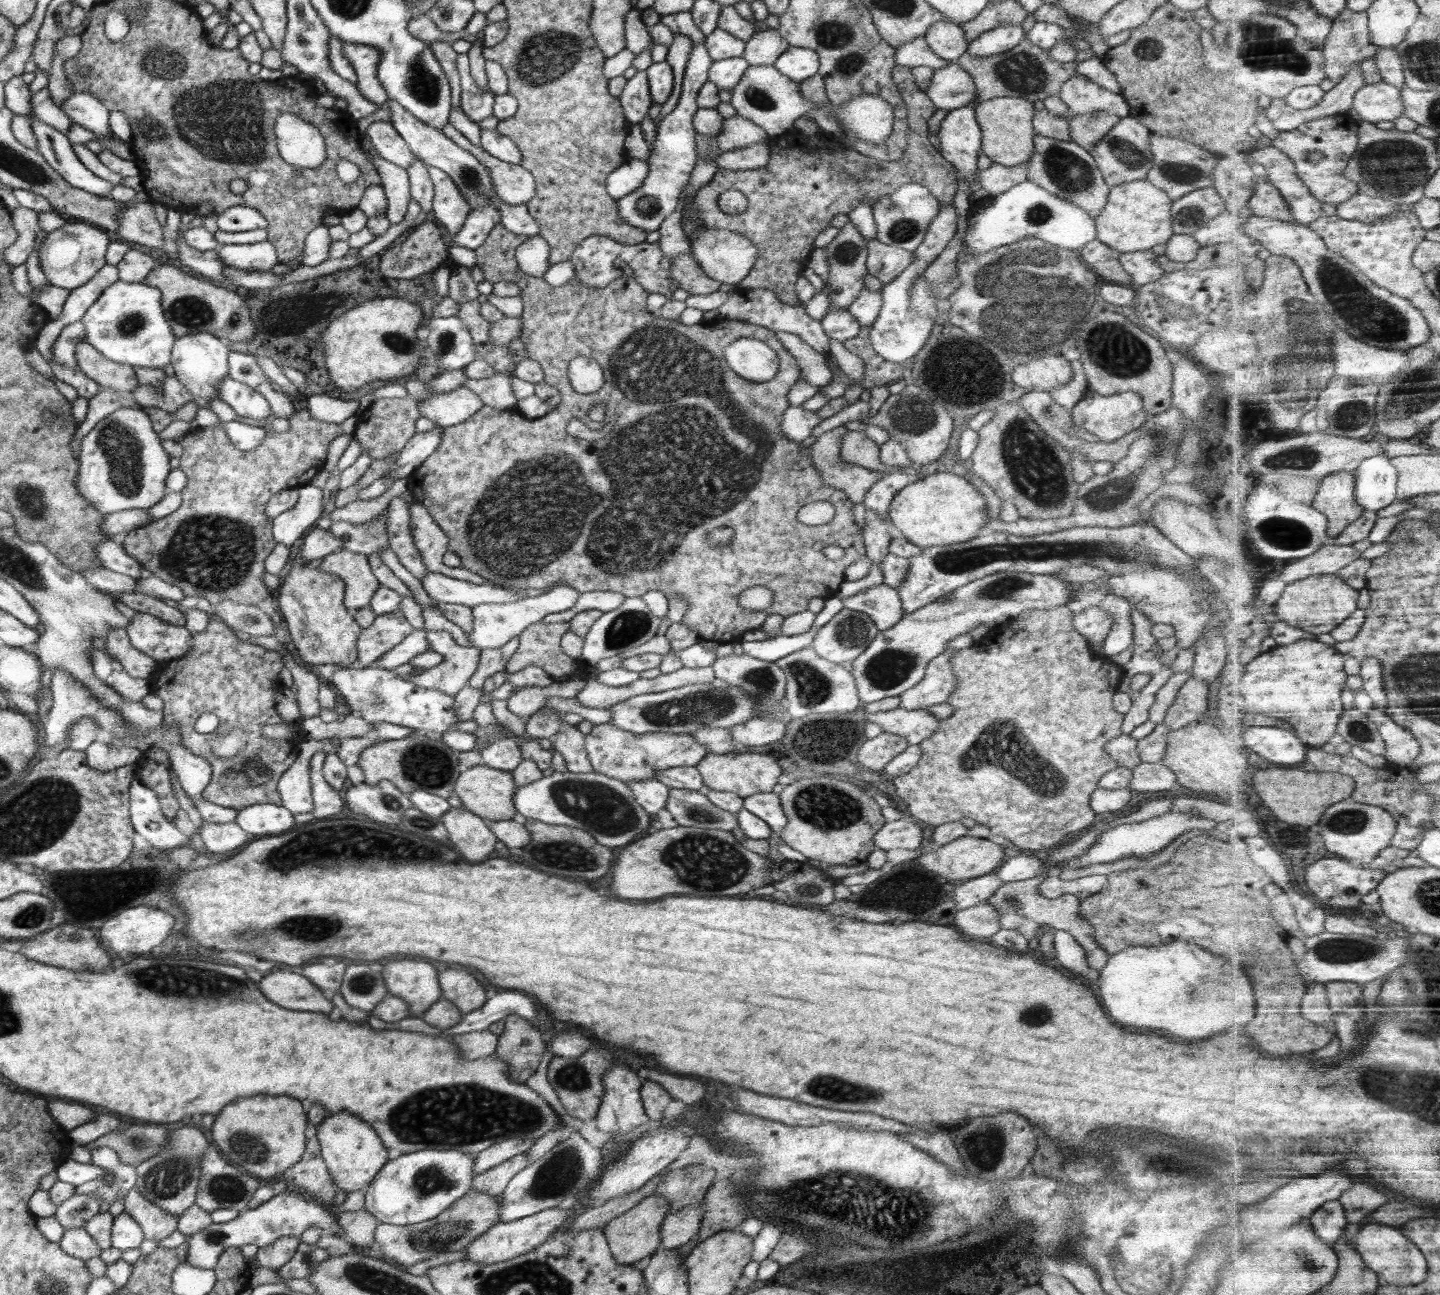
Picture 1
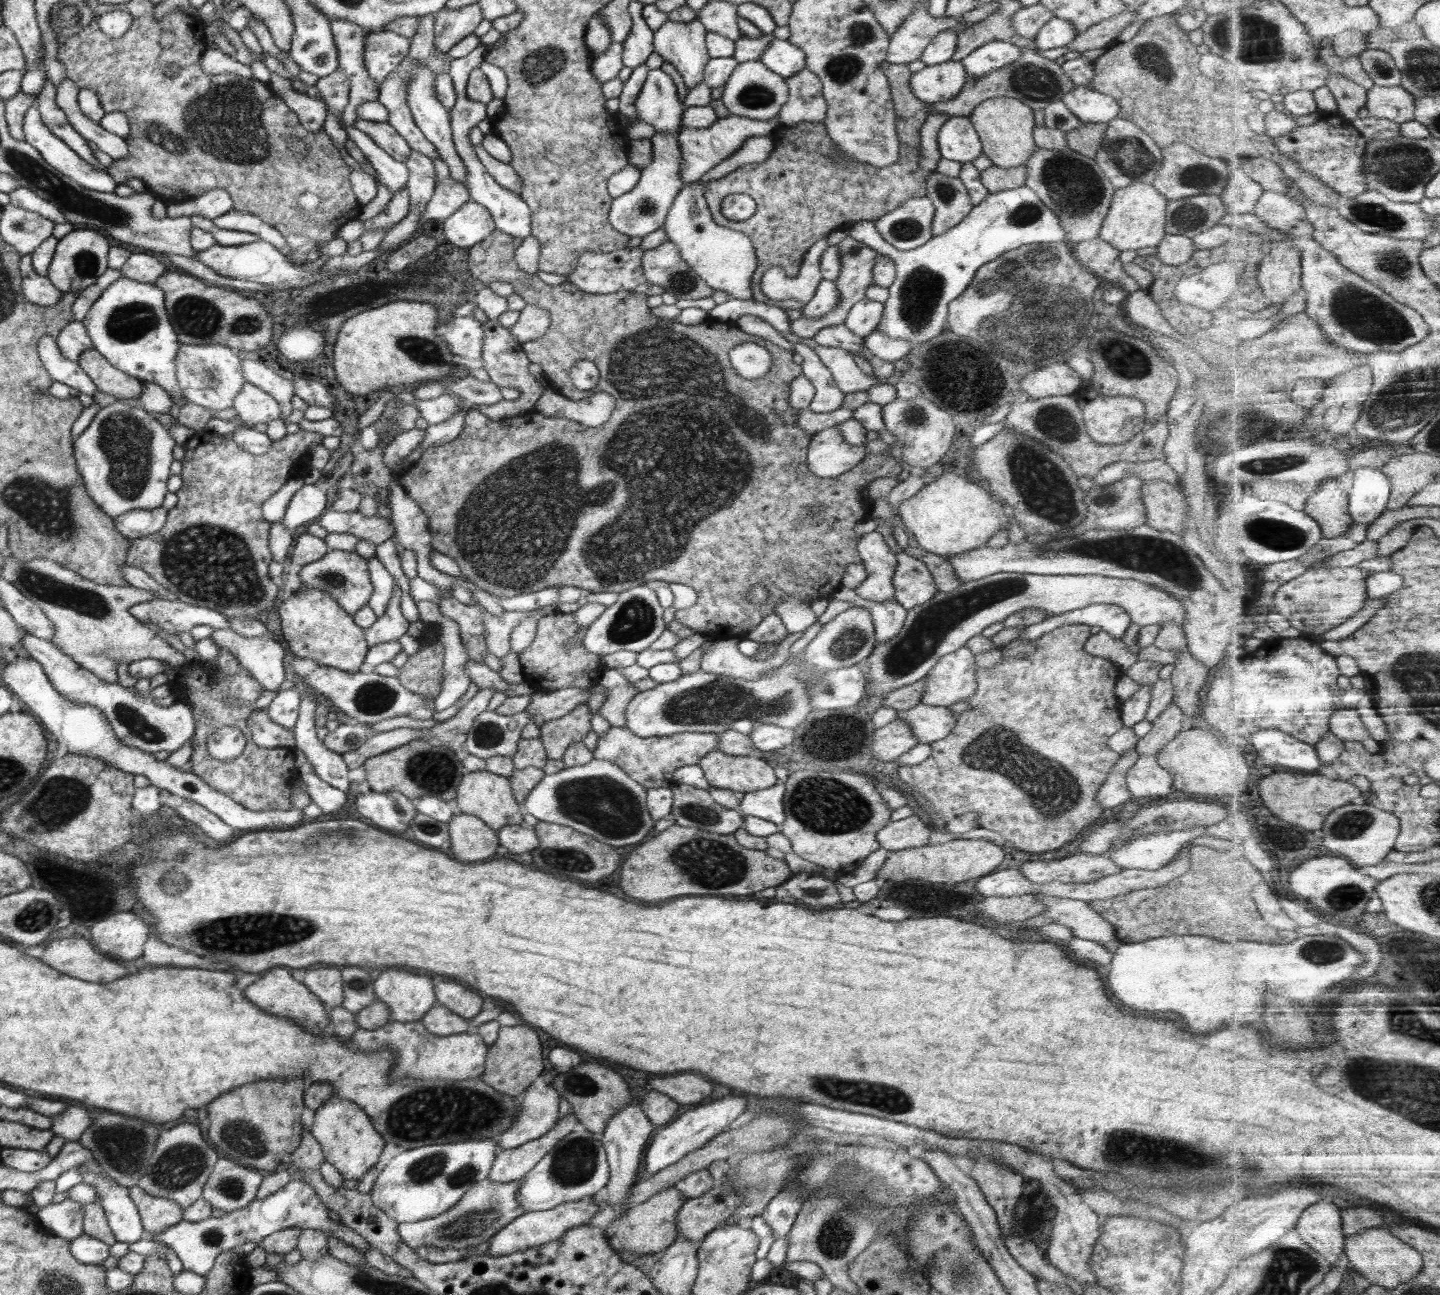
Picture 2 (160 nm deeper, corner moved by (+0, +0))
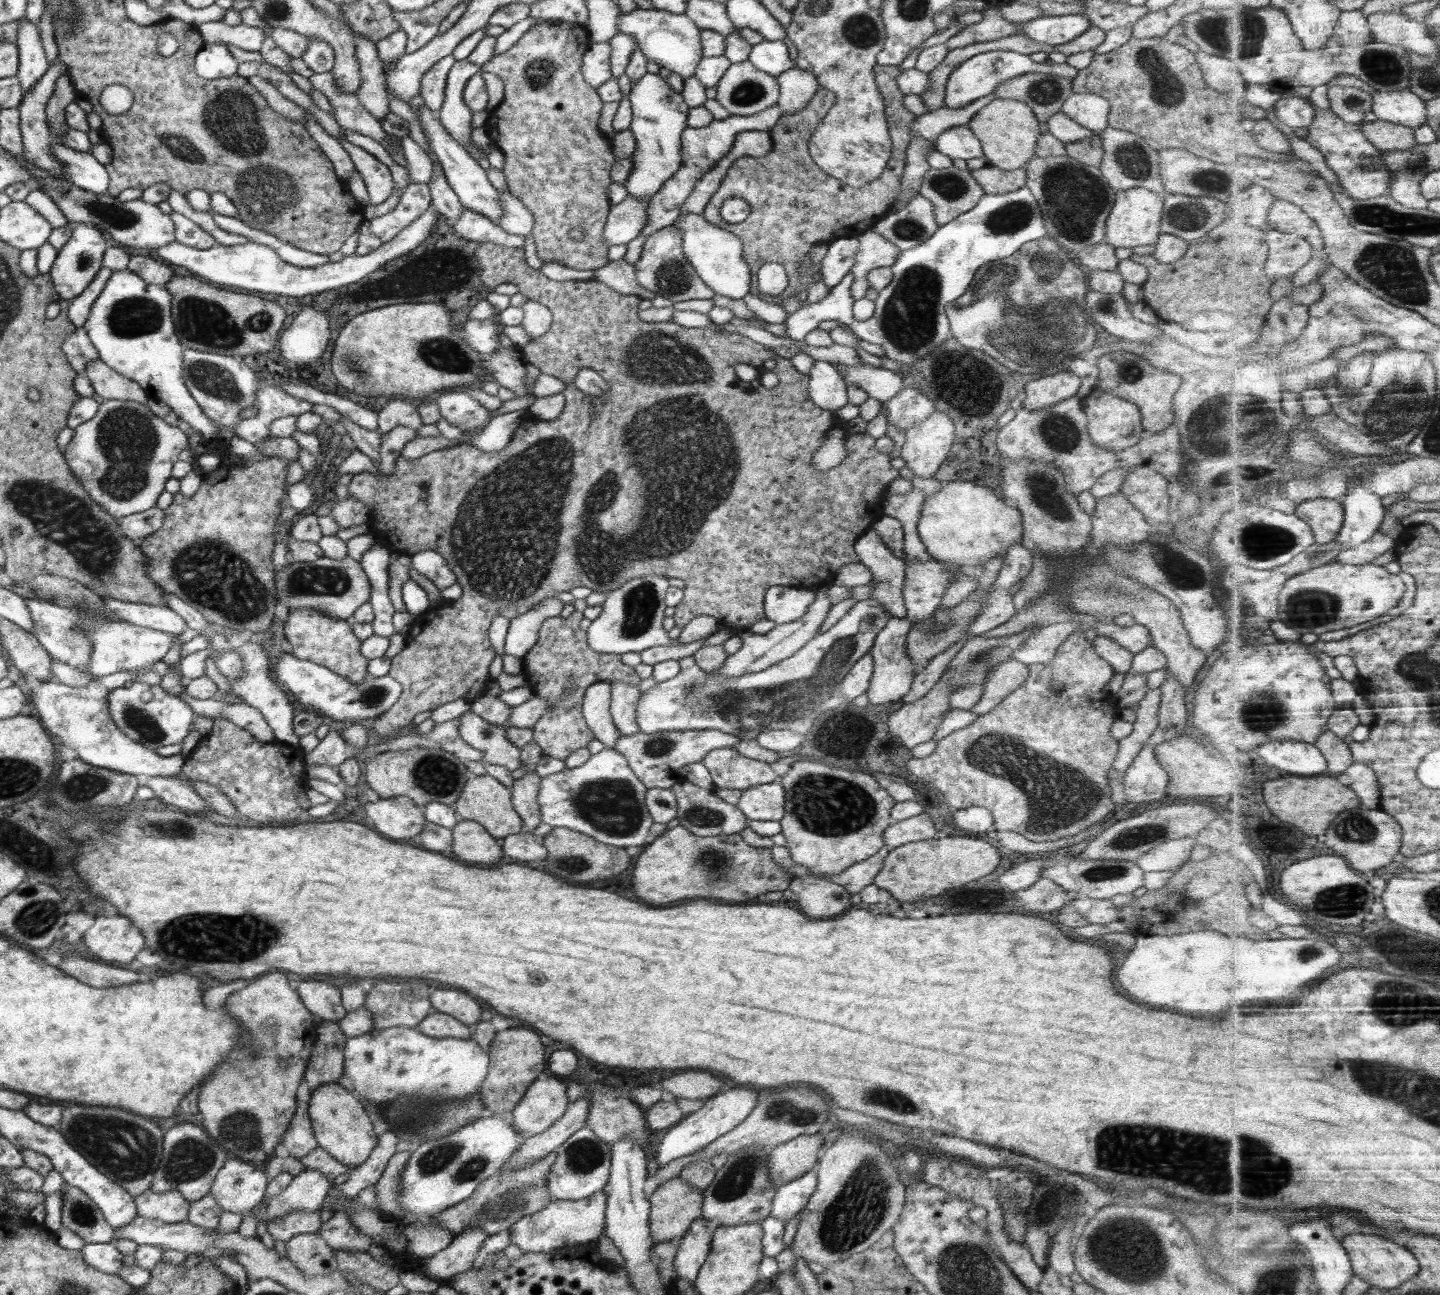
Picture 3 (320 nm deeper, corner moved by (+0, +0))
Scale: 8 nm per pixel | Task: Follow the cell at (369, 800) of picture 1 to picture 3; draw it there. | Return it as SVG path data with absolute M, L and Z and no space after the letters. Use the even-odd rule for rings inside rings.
M408 797L380 798L376 802L368 802L366 814L368 814L368 818L372 818L374 828L392 840L416 838L422 832L427 821L424 816L424 806L417 805Z

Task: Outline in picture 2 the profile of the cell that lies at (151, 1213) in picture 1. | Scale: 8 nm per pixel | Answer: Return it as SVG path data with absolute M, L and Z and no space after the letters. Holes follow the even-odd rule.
M138 1185L129 1188L129 1195L137 1206L143 1227L150 1234L166 1230L183 1219L183 1208L176 1201L152 1196Z

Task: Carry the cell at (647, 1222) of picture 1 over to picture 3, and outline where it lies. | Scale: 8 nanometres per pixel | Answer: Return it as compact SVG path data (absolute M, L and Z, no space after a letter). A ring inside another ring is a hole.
M679 1176L671 1178L661 1185L648 1199L651 1204L649 1229L652 1240L656 1243L680 1240L690 1225L702 1214L703 1191L685 1183Z

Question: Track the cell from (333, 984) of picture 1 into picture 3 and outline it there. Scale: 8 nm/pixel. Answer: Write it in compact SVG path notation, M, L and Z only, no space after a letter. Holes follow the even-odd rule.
M304 978L297 988L304 1007L323 1021L340 1021L346 1016L340 989L323 981Z

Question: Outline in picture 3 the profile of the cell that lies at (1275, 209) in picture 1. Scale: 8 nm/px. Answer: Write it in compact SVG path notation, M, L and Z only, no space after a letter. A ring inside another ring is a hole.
M1276 198L1269 222L1274 229L1308 239L1315 247L1317 254L1323 255L1325 238L1321 226L1302 207Z

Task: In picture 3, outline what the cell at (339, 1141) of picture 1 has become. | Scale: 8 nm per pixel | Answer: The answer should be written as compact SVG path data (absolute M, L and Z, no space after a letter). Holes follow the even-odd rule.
M337 1082L326 1083L311 1092L307 1105L316 1140L330 1157L348 1168L356 1168L368 1159L376 1148L377 1136L364 1106L350 1091Z

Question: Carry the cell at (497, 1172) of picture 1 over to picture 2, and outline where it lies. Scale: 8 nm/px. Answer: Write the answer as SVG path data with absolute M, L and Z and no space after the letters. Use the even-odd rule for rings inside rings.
M570 1113L564 1118L557 1119L557 1123L544 1136L499 1152L487 1177L497 1183L520 1181L535 1164L548 1155L559 1140L573 1130L577 1121L575 1114Z

